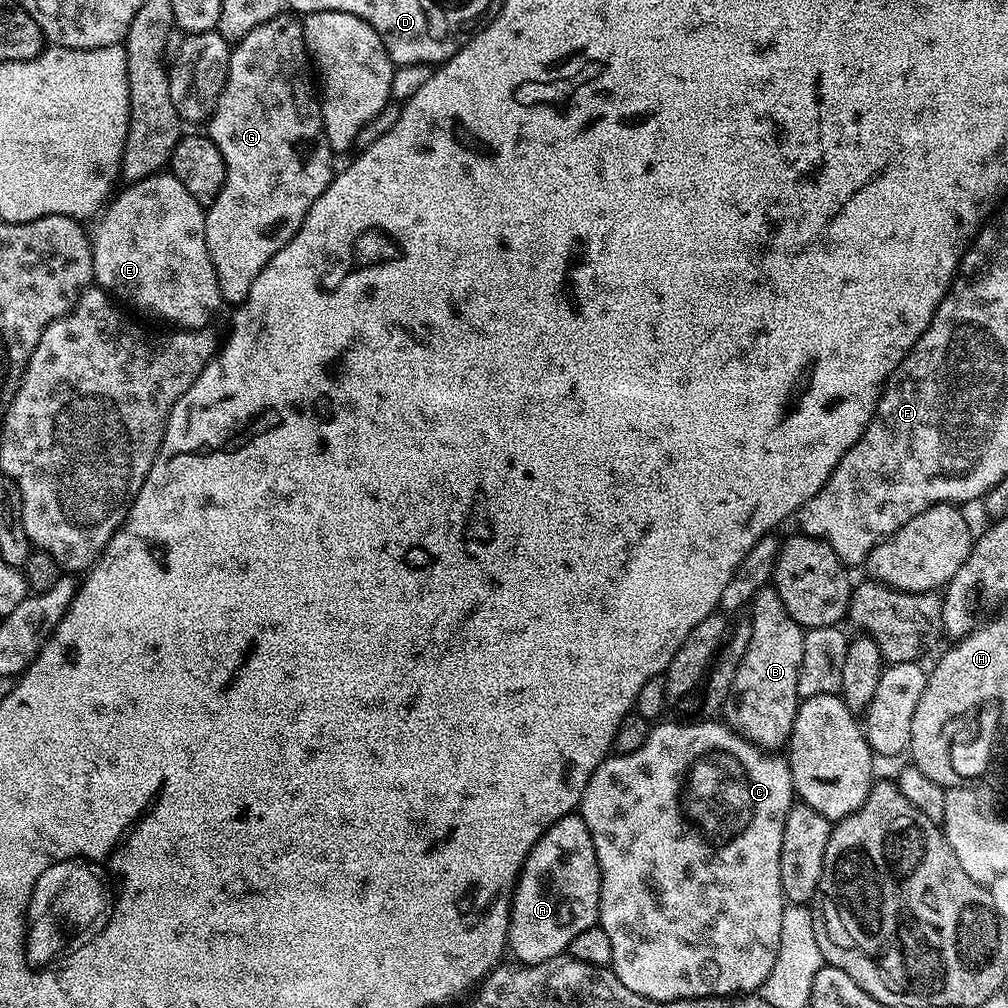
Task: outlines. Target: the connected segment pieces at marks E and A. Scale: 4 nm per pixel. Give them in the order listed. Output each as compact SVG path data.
M171 174L148 176L145 180L129 183L127 187L125 192L115 193L106 211L99 217L101 220L96 228L96 236L94 232L91 237L95 283L117 301L125 305L133 304L165 320L168 323L165 325L180 330L209 327L216 311L222 308L222 301L218 274L206 246L205 209L190 194L190 190L186 190L186 186L182 186L182 182L178 182L178 178Z
M579 814L564 816L561 820L556 820L548 826L542 838L535 846L532 847L532 853L528 855L528 861L524 863L524 869L520 872L520 881L516 884L516 893L512 896L512 923L508 928L508 945L511 955L521 964L537 964L538 962L546 962L547 960L555 960L558 956L567 953L570 942L574 942L574 938L578 938L578 934L582 934L582 930L597 927L600 919L600 862L596 857L596 846L592 832L588 828L584 817Z

